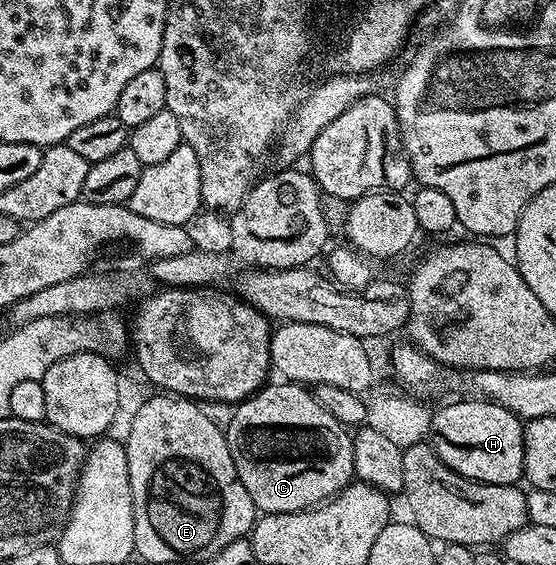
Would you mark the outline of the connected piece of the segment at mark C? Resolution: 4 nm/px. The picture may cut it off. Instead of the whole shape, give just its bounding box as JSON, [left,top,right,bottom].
[225,383,355,514]

